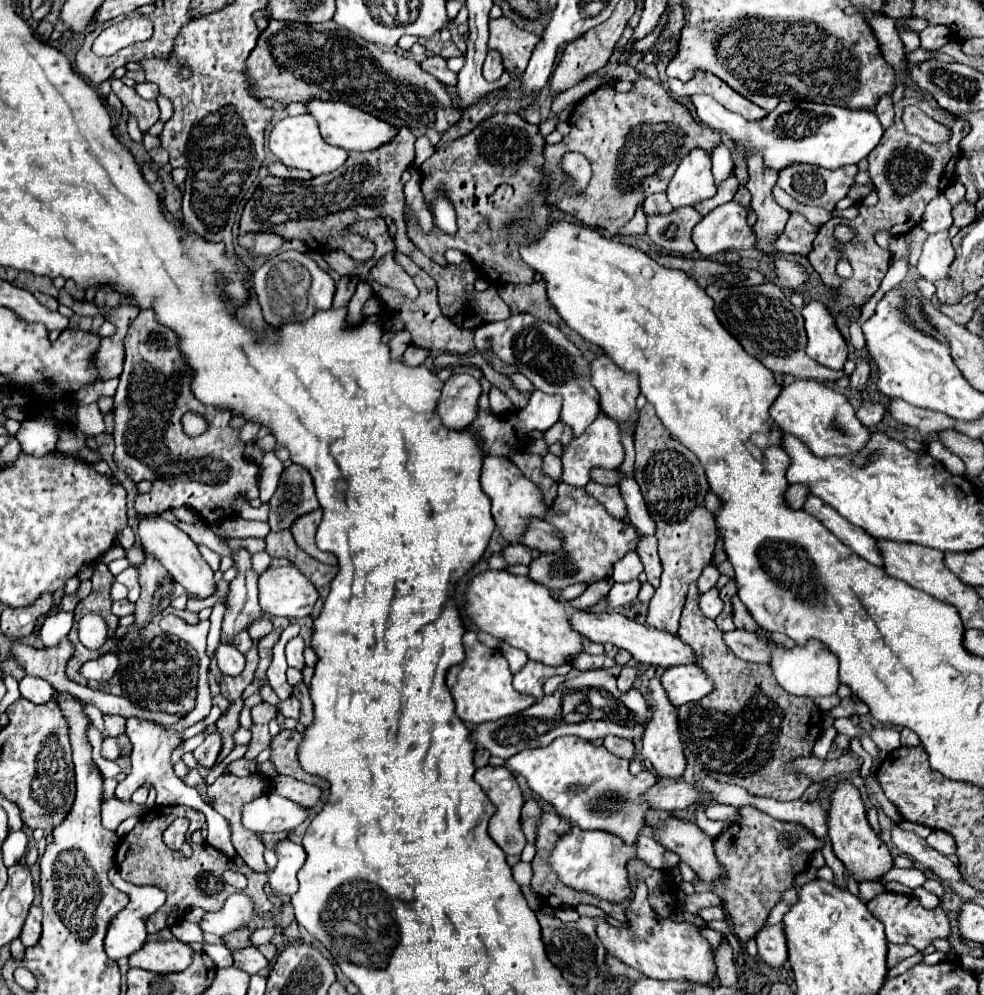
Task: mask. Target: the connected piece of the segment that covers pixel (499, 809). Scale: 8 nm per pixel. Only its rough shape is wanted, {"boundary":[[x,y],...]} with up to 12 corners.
{"boundary":[[506,767],[476,769],[474,781],[496,807],[490,837],[520,855],[524,797]]}

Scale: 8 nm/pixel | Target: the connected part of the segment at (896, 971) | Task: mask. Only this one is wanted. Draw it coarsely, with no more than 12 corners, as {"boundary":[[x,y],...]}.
{"boundary":[[922,953],[892,967],[886,979],[898,977],[922,959]]}

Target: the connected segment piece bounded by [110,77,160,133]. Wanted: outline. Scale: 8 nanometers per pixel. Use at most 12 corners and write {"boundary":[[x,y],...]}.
{"boundary":[[116,77],[112,91],[146,133],[160,115],[156,101],[142,99]]}

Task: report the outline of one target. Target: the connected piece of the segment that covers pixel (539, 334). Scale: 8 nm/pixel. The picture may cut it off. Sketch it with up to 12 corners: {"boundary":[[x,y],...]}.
{"boundary":[[528,313],[480,325],[478,351],[562,395],[572,437],[596,419],[588,361]]}

